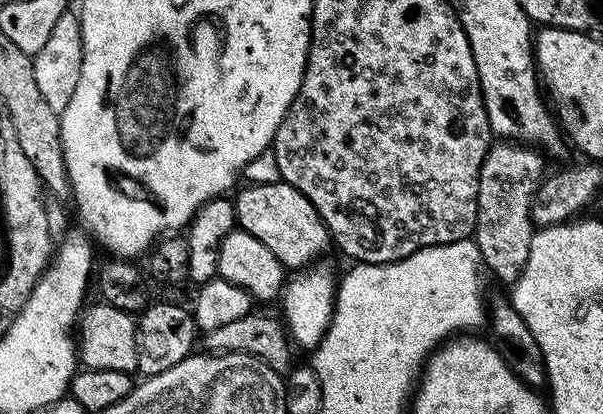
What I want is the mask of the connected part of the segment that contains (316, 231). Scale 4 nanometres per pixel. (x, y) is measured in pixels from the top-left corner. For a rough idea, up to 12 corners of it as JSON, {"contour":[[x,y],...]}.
{"contour":[[283,182],[234,196],[239,231],[285,269],[330,248],[306,194]]}

